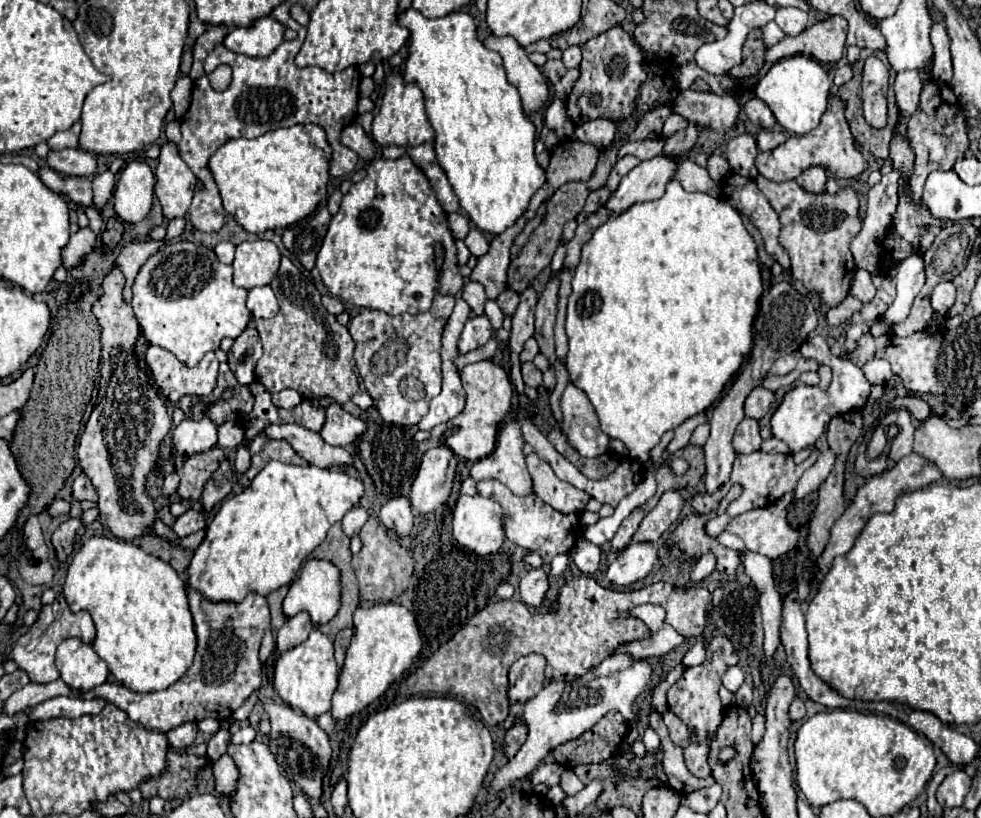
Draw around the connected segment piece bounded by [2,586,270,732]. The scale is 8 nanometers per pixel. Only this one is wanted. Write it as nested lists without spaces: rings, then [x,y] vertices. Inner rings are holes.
[[[186,588],[190,612],[194,616],[194,630],[198,638],[198,648],[192,666],[188,672],[172,686],[160,692],[132,692],[130,688],[122,684],[110,684],[104,682],[102,686],[85,693],[78,693],[64,680],[54,680],[48,684],[26,684],[24,688],[16,690],[4,704],[4,714],[16,714],[26,710],[28,706],[36,706],[44,700],[56,698],[56,696],[81,697],[87,700],[92,698],[104,698],[106,702],[112,702],[114,706],[122,708],[136,724],[142,724],[144,728],[154,728],[160,732],[168,732],[170,728],[184,724],[188,720],[200,722],[204,718],[216,718],[226,720],[234,710],[238,710],[252,692],[256,692],[262,684],[262,662],[258,658],[260,640],[264,636],[264,630],[270,626],[270,612],[266,598],[250,592],[242,602],[212,602],[204,594],[200,594],[194,588]]]

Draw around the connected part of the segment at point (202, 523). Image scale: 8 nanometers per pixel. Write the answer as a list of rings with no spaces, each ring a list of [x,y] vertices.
[[[186,510],[180,518],[176,518],[176,522],[172,526],[172,530],[176,532],[178,538],[190,536],[202,528],[206,528],[206,518],[202,512],[196,512],[196,510]]]

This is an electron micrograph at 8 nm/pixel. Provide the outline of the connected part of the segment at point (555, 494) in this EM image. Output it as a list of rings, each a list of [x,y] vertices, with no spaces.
[[[530,454],[526,458],[528,472],[534,482],[534,492],[550,504],[554,510],[562,514],[582,514],[586,510],[586,504],[590,496],[578,488],[574,488],[568,482],[562,482],[556,478],[554,470],[540,460],[536,454]]]

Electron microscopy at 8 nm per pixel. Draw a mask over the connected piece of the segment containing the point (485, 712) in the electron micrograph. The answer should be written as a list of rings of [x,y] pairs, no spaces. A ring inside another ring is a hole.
[[[578,576],[568,578],[558,589],[557,600],[556,610],[546,614],[530,612],[528,606],[518,600],[488,604],[400,684],[400,694],[404,698],[420,694],[462,698],[482,714],[486,724],[502,724],[508,716],[508,670],[518,658],[536,652],[546,658],[544,674],[548,680],[564,676],[578,678],[596,668],[596,664],[608,658],[622,642],[646,636],[648,630],[644,624],[626,616],[630,608],[644,602],[662,606],[666,610],[664,620],[688,640],[700,636],[706,628],[712,594],[706,588],[680,590],[664,582],[650,584],[636,592],[614,592],[602,588],[590,576]]]

